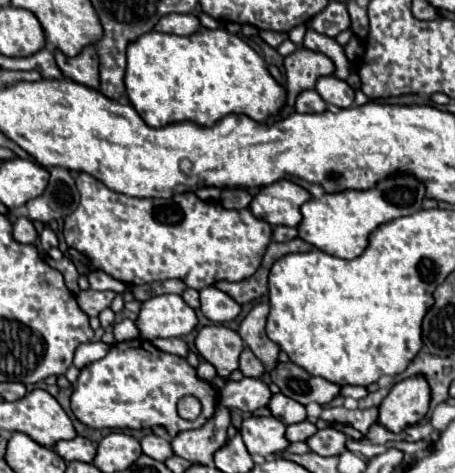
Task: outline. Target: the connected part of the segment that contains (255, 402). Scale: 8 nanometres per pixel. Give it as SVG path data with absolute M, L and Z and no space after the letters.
M242 378L240 382L228 382L220 392L220 404L226 408L240 408L244 412L254 412L268 406L272 398L270 388L258 378Z

